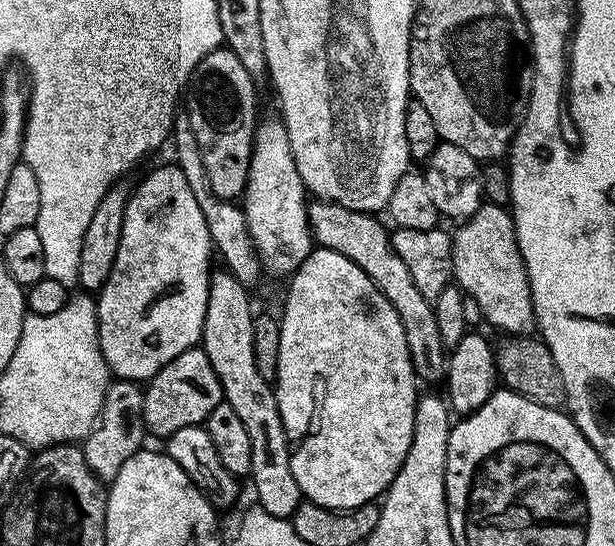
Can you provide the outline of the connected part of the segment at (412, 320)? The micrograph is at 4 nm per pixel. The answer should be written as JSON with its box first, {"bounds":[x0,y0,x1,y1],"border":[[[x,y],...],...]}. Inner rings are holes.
{"bounds":[306,199,448,384],"border":[[[327,199],[311,202],[306,208],[310,222],[310,234],[318,247],[327,247],[360,265],[364,273],[388,297],[392,309],[400,317],[400,325],[404,325],[404,341],[408,341],[408,353],[414,366],[415,376],[423,384],[441,384],[446,377],[448,349],[440,341],[440,329],[436,326],[436,317],[431,300],[416,289],[416,281],[412,281],[412,273],[408,273],[408,265],[400,261],[396,249],[390,244],[391,232],[382,228],[381,218],[369,211],[344,209],[344,205],[330,203]]]}

